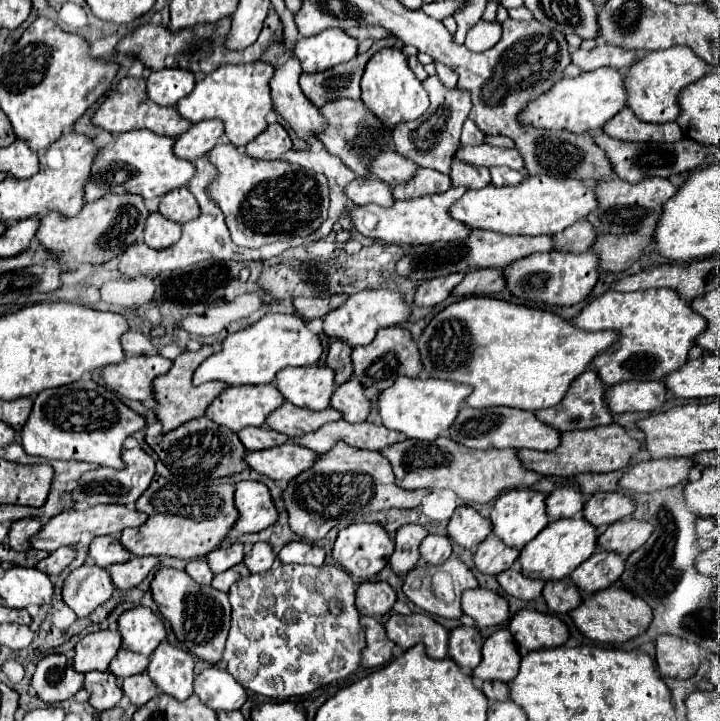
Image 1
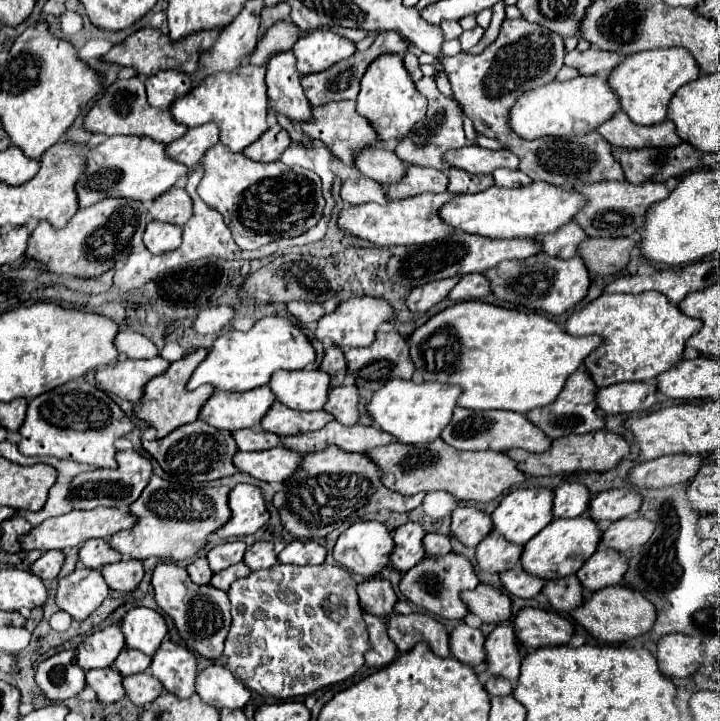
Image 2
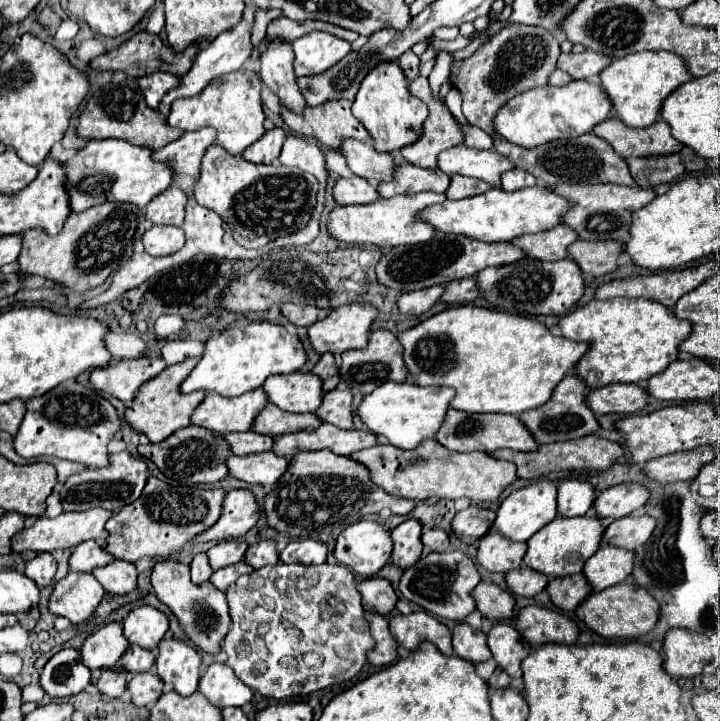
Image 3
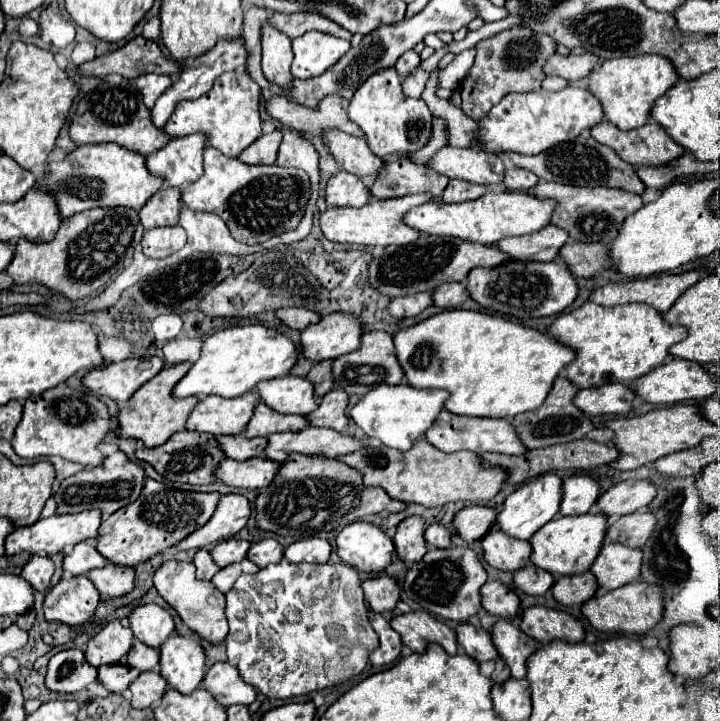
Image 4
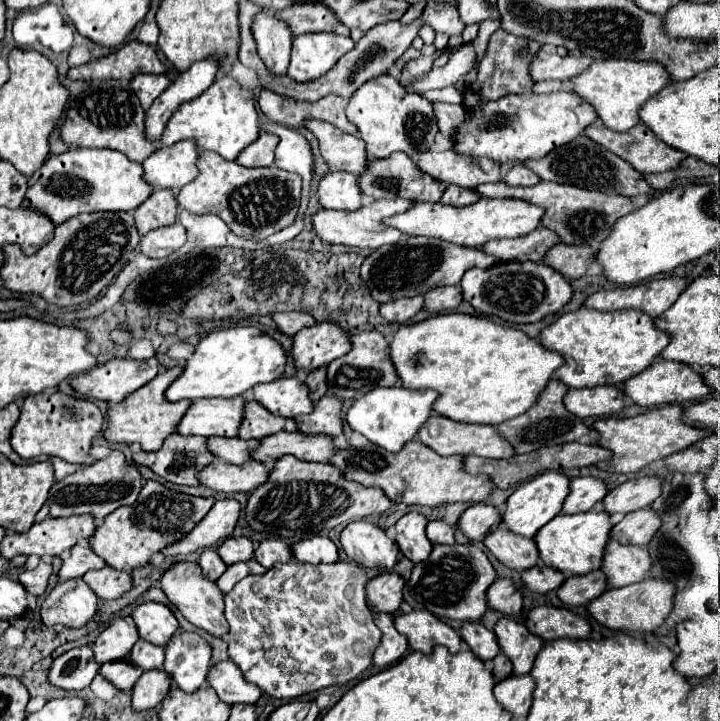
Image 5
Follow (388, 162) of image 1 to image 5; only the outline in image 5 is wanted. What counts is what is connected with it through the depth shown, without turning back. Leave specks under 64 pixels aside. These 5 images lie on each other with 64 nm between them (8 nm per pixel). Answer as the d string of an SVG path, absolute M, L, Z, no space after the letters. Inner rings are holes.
M320 120L308 122L306 128L318 138L320 152L332 170L344 170L356 176L364 174L368 168L368 152L360 138Z

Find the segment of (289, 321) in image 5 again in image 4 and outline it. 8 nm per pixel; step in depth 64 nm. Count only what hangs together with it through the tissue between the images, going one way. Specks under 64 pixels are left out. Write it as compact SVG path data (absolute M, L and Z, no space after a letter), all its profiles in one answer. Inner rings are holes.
M280 308L276 310L276 316L290 328L304 330L310 324L320 322L320 314L308 310L308 308Z

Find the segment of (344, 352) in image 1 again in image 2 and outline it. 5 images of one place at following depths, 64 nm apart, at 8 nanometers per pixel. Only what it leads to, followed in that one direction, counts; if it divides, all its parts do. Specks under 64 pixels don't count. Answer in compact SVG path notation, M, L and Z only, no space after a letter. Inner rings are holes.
M328 346L326 348L326 354L324 354L324 360L322 360L322 370L330 374L330 386L336 388L344 382L346 378L346 358L344 358L344 350L340 350L338 346Z

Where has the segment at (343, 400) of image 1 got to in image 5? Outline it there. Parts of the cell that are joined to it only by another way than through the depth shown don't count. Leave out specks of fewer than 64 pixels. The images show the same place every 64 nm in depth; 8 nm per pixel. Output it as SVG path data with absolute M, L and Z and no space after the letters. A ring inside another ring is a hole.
M326 394L318 400L314 410L310 414L304 414L296 418L298 430L304 434L328 434L328 436L340 436L344 428L342 418L342 400L334 394Z

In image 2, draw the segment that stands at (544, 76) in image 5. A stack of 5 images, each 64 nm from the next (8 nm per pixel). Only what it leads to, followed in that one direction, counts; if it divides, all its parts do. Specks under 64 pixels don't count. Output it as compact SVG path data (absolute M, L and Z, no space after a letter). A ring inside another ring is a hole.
M590 48L586 52L580 52L580 50L568 52L564 58L564 64L578 68L580 74L598 74L598 72L612 70L612 66L618 66L622 60L624 60L622 54L612 54L606 50Z

